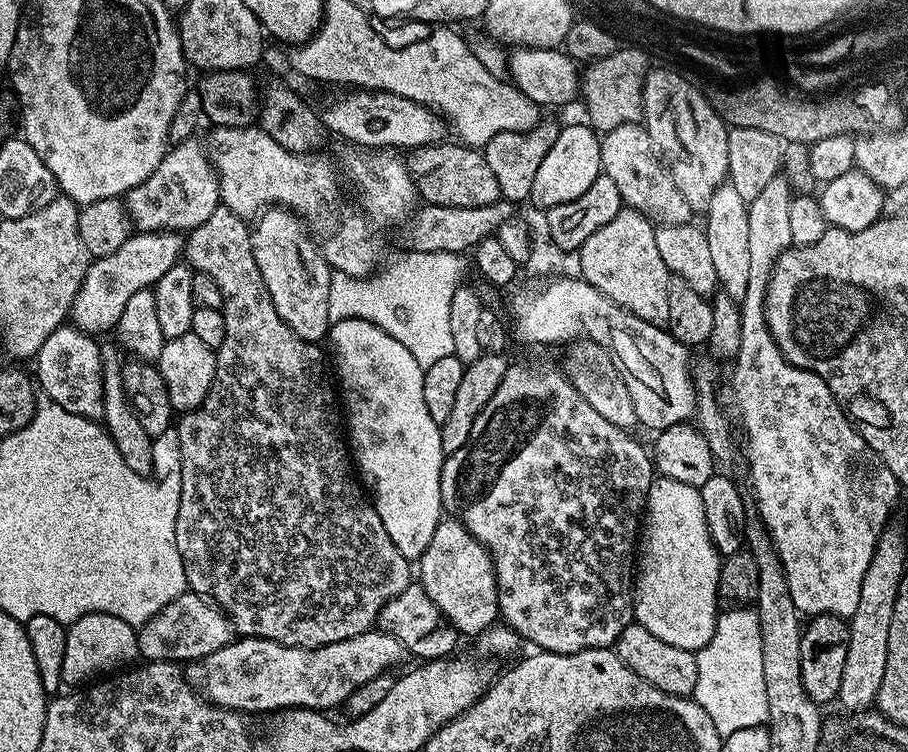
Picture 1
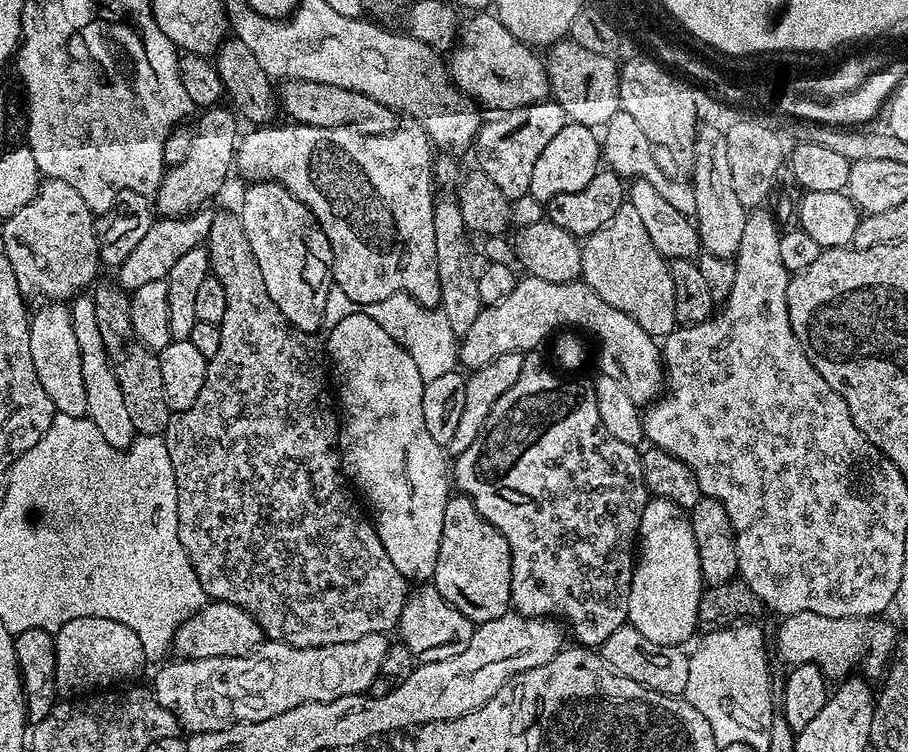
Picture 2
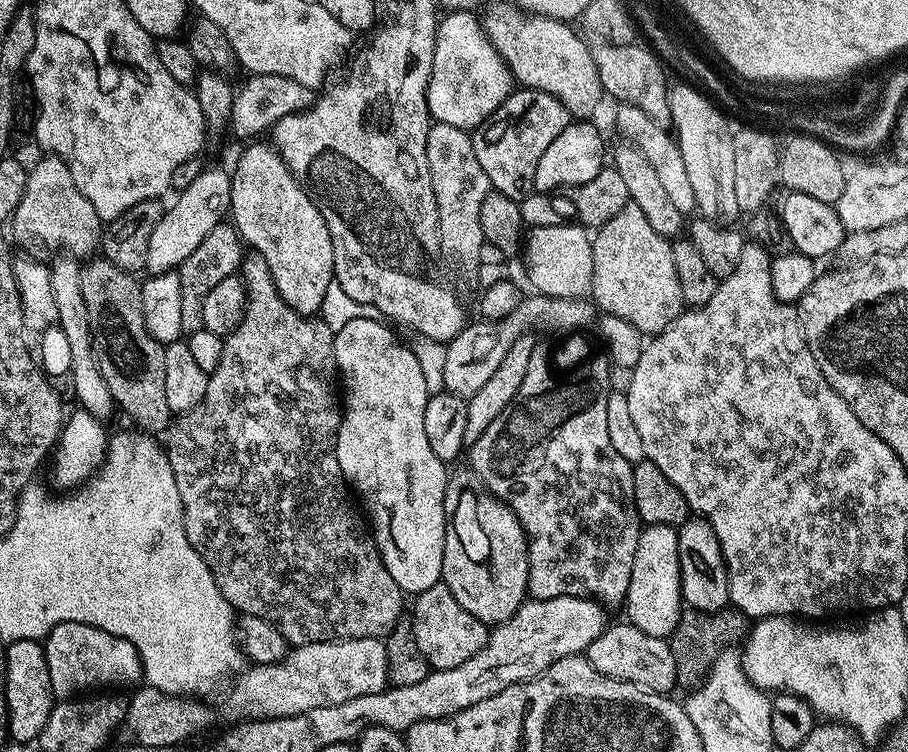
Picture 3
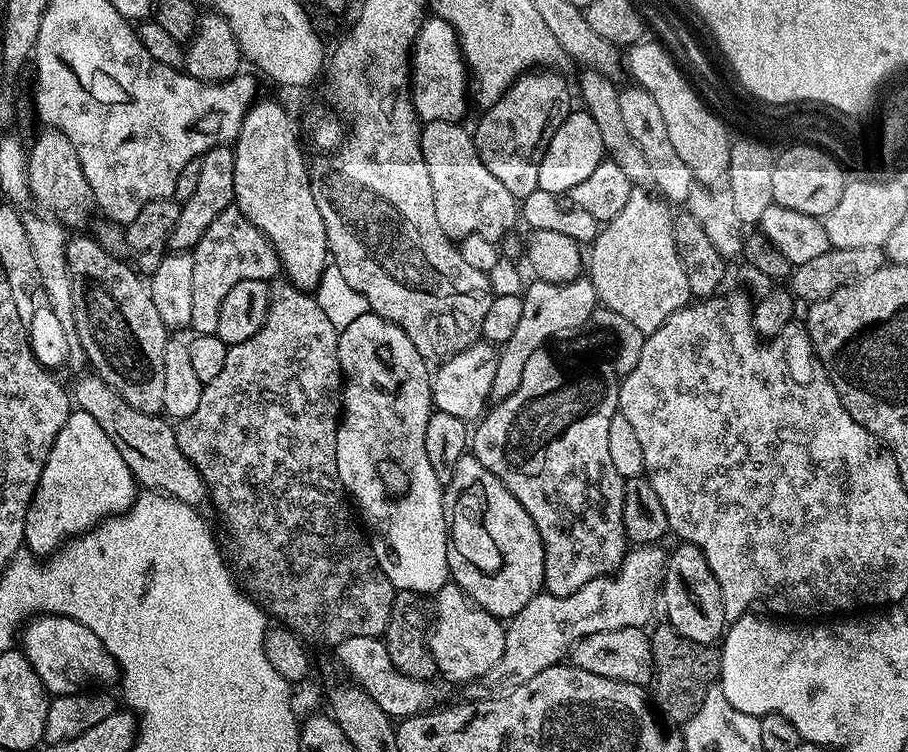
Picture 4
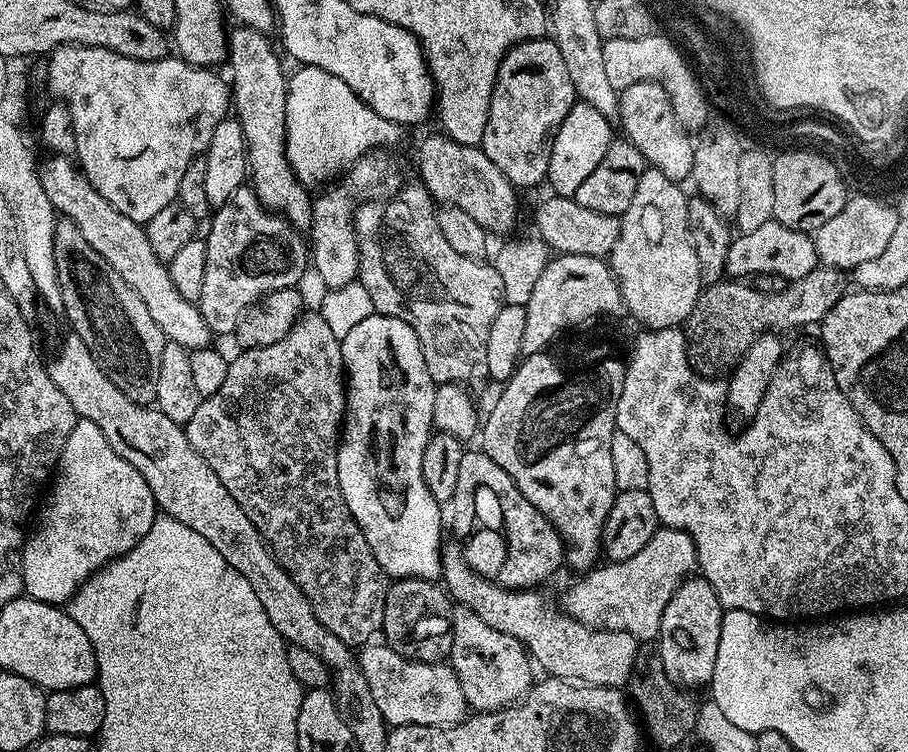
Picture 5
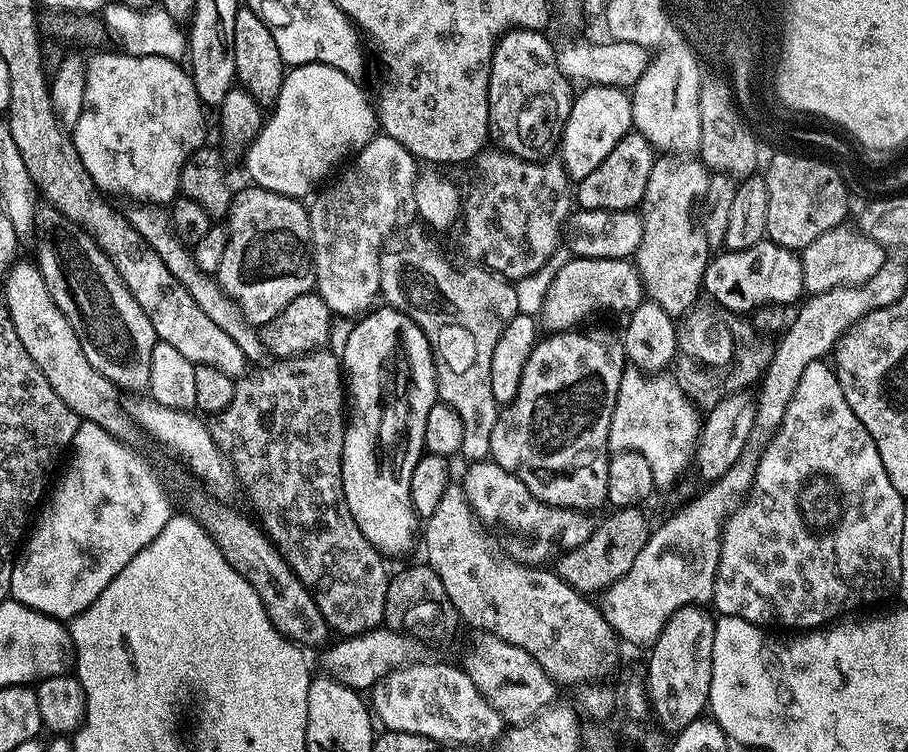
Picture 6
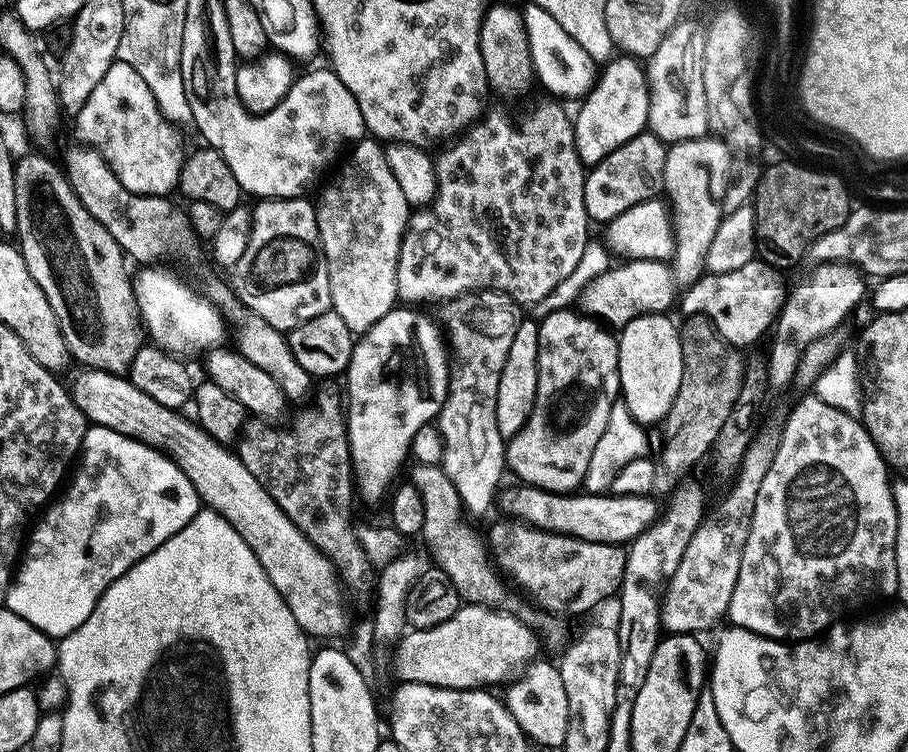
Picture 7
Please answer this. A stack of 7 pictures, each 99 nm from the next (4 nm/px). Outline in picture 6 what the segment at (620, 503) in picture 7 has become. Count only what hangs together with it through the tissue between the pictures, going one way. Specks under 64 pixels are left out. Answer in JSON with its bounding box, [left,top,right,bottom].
[462,459,594,566]

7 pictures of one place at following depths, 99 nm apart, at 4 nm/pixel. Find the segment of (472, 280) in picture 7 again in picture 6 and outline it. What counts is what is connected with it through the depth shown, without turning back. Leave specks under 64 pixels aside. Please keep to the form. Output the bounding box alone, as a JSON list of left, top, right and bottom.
[462,146,574,282]

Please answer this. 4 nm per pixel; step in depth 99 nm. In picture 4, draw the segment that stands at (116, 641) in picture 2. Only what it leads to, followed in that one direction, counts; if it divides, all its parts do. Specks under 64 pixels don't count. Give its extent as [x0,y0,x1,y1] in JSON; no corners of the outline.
[22,615,120,696]

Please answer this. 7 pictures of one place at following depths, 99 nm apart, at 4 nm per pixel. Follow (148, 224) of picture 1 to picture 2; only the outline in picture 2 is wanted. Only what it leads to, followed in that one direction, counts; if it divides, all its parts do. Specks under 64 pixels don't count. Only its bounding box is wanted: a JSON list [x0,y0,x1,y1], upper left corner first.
[154,106,238,217]

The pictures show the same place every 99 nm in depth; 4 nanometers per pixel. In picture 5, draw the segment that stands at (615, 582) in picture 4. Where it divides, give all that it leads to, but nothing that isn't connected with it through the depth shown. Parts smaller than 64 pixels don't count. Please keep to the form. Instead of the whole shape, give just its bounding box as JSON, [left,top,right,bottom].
[562,526,697,642]

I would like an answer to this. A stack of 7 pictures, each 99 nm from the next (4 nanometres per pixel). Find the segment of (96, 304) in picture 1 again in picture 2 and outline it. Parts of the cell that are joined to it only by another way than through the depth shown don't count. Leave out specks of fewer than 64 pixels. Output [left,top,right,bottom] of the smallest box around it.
[118,210,213,294]

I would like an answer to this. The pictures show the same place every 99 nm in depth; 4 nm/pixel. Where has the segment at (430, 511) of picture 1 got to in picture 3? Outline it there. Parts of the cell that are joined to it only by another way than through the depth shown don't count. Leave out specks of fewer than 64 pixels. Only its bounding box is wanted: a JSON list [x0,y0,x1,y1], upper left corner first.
[334,318,450,594]

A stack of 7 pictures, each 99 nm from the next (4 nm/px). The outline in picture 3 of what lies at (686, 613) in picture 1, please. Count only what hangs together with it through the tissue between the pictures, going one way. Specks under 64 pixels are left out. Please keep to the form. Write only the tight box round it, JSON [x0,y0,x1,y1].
[627,524,682,637]

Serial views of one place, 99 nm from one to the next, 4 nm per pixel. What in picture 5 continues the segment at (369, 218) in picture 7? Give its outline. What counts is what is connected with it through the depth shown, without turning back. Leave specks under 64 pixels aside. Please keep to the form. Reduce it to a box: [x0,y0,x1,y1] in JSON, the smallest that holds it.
[310,154,401,289]

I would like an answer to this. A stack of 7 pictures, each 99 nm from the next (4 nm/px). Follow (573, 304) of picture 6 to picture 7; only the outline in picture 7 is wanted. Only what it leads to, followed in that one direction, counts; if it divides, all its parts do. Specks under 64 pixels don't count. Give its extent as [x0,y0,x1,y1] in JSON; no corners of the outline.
[579,260,678,330]

